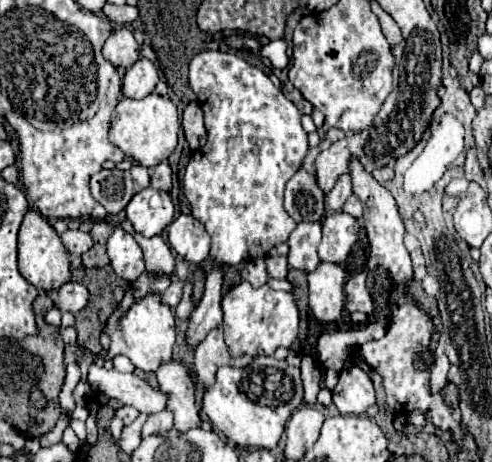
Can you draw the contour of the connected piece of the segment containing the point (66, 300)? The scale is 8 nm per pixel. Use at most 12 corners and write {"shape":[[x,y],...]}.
{"shape":[[64,283],[54,299],[60,311],[84,309],[88,289]]}

